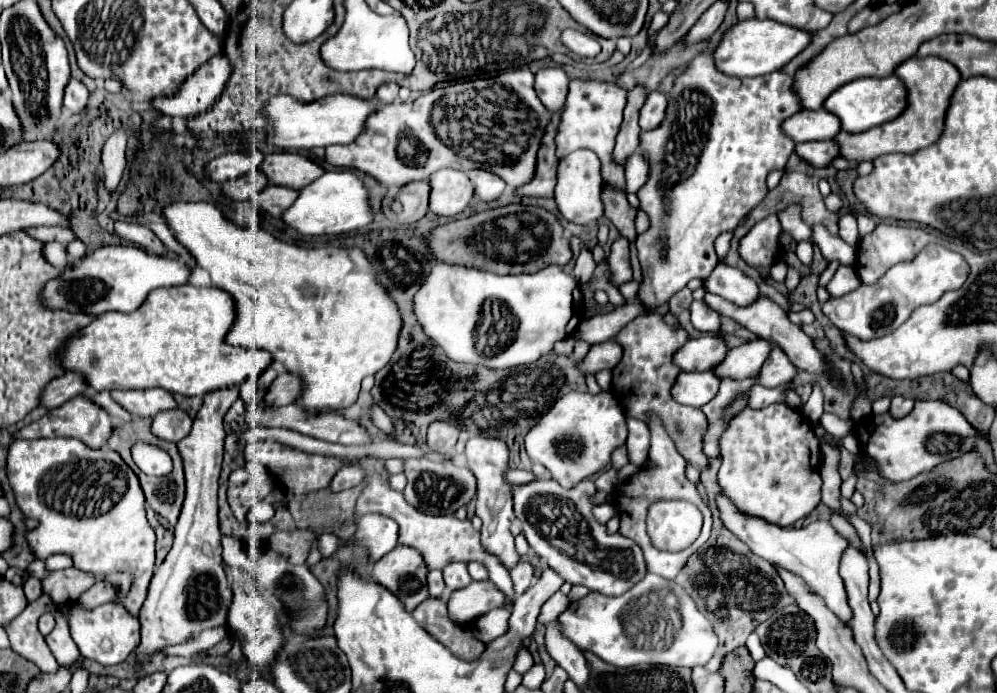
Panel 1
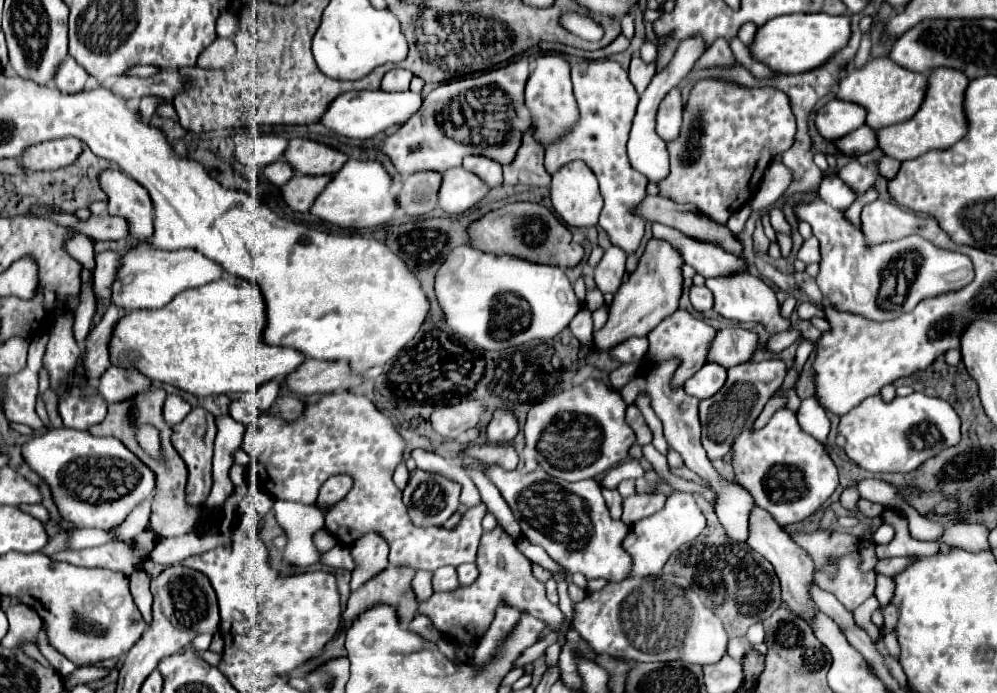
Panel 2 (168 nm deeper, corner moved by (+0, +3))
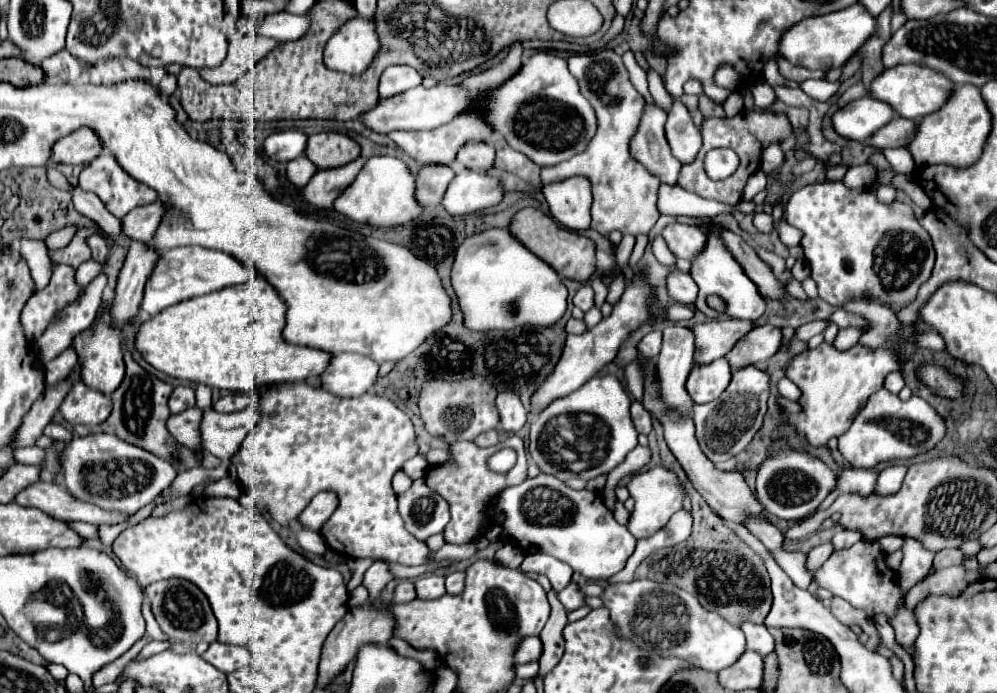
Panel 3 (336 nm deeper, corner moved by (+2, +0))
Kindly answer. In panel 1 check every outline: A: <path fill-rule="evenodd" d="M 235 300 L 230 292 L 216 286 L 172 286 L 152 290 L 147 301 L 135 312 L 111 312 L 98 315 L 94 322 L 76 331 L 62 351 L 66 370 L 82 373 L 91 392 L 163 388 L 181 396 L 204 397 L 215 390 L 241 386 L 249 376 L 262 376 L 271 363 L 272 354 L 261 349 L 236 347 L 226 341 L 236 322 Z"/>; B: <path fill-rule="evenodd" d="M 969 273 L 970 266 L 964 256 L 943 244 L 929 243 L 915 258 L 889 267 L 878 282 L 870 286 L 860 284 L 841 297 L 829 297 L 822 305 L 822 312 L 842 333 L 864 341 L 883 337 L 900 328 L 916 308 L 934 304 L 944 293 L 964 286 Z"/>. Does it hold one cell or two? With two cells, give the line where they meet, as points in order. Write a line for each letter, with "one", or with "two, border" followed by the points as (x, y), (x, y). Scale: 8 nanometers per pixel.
A: one
B: one

